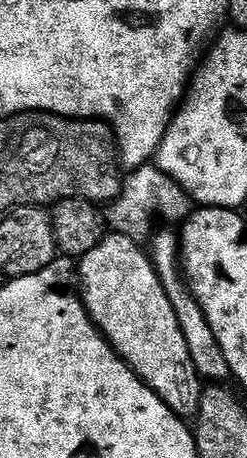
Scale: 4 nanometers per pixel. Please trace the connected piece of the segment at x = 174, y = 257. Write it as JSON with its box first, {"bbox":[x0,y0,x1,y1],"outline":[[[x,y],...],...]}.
{"bbox":[150,230,230,380],"outline":[[[157,230],[151,236],[150,258],[156,267],[160,284],[170,297],[170,305],[174,305],[174,313],[178,313],[178,325],[182,325],[182,337],[186,337],[186,349],[190,349],[190,361],[194,361],[194,369],[201,380],[227,380],[230,372],[226,357],[222,353],[222,345],[218,345],[218,337],[214,337],[214,329],[210,329],[210,321],[206,321],[206,313],[202,313],[198,301],[188,290],[188,284],[182,274],[180,240],[177,232],[175,230],[173,232],[159,231]]]}

